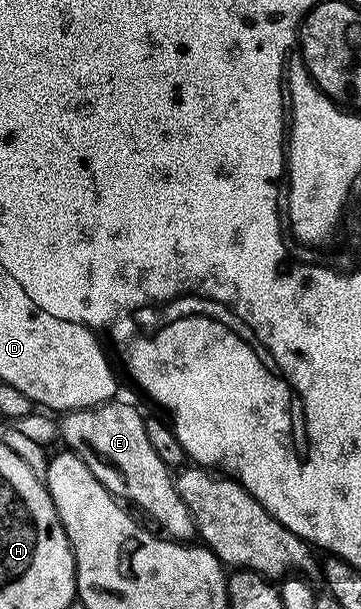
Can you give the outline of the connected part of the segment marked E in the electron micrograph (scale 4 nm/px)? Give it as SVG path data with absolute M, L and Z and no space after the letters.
M117 402L64 412L59 419L60 442L81 458L83 465L95 473L97 480L112 495L146 511L168 538L192 540L197 535L197 526L191 517L191 509L187 509L187 505L183 505L183 497L179 497L174 472L159 461L147 438L146 416L140 415L129 403Z

